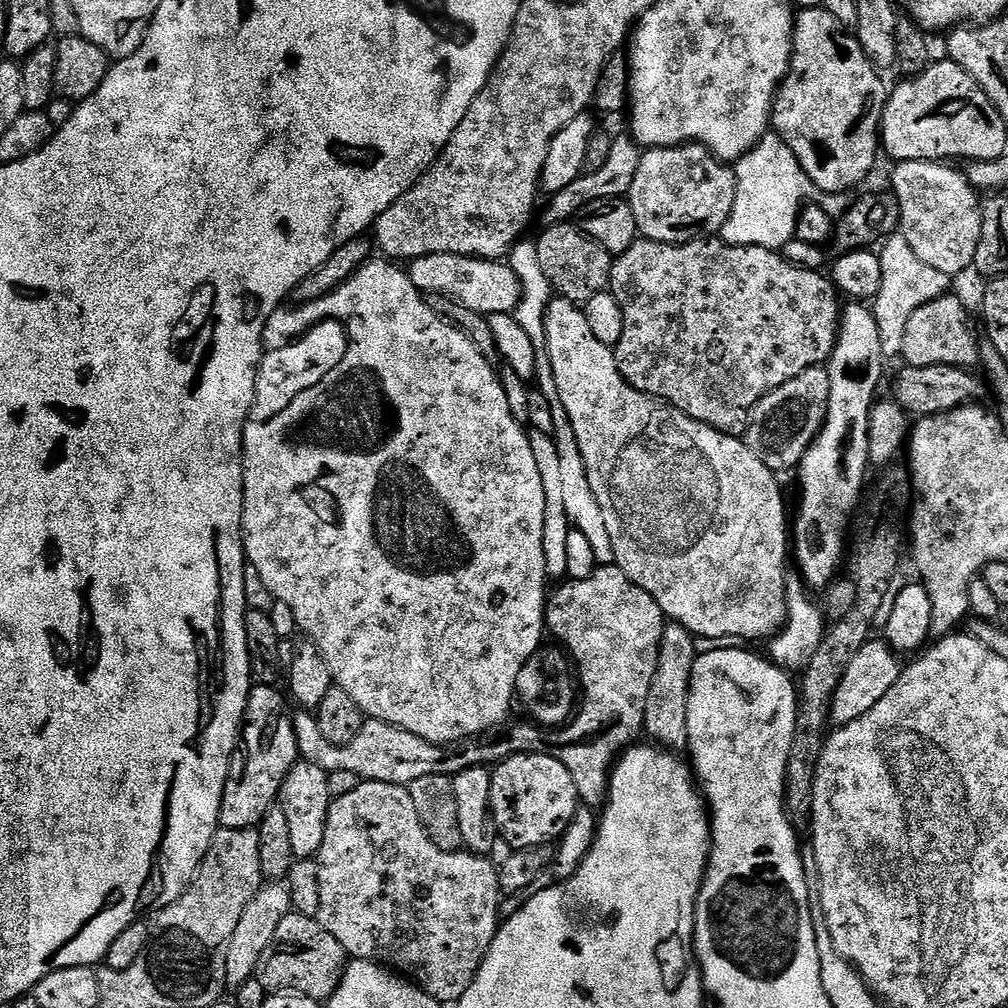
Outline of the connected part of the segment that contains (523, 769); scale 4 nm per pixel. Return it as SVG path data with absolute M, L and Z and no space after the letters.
M531 752L510 759L491 769L492 817L496 819L498 836L512 850L555 845L576 816L582 801L570 778L570 770L558 758Z

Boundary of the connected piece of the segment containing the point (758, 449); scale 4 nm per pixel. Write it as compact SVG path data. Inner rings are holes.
M817 366L810 370L802 370L798 378L790 378L778 390L766 394L762 402L752 408L748 418L746 443L770 471L783 474L787 468L795 469L806 454L806 450L816 441L821 426L828 413L830 402L830 378L827 367Z

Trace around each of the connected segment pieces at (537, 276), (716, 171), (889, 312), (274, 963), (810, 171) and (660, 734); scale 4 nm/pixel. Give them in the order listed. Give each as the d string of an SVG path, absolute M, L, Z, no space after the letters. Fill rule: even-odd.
M528 238L521 240L512 248L508 256L508 265L514 270L514 274L519 278L521 296L519 305L512 314L522 330L529 335L530 342L533 343L536 361L536 374L534 377L537 391L541 392L549 402L554 417L553 436L555 446L558 450L559 466L561 467L561 484L563 485L563 503L565 503L566 514L575 528L575 531L586 536L590 541L590 546L594 551L597 565L609 567L616 561L614 548L611 545L610 534L607 533L606 522L603 521L602 508L598 500L594 498L594 492L590 488L590 482L586 475L585 462L582 461L581 450L578 449L578 442L574 435L574 428L570 425L570 420L565 408L558 398L556 387L553 386L552 367L548 360L548 347L546 346L545 322L547 320L548 307L551 304L554 293L552 284L543 273L542 266L538 261L538 250L535 241Z
M679 144L673 148L650 148L641 155L638 175L626 199L630 210L634 210L636 231L643 239L678 245L719 234L726 218L730 218L735 197L736 173L725 161L700 144Z
M901 232L887 237L878 255L882 262L882 287L873 301L872 309L875 321L878 322L885 359L899 359L903 347L903 335L906 334L907 323L914 316L914 311L921 309L927 302L947 295L951 289L949 286L952 284L952 278L922 261Z
M293 910L278 922L278 930L260 960L258 979L269 993L309 996L312 1000L326 1002L338 990L349 960L338 938L327 932L319 919Z
M825 7L797 11L795 18L792 65L776 93L771 127L775 135L790 146L815 191L817 188L820 192L848 192L871 174L876 155L881 155L880 123L888 105L890 88L884 85L880 77L883 75L872 65L855 35L844 29Z
M665 623L658 654L658 670L654 670L654 682L650 682L650 694L646 698L643 735L649 736L653 745L673 754L688 752L690 678L698 655L696 641L697 637L687 632L681 624Z

